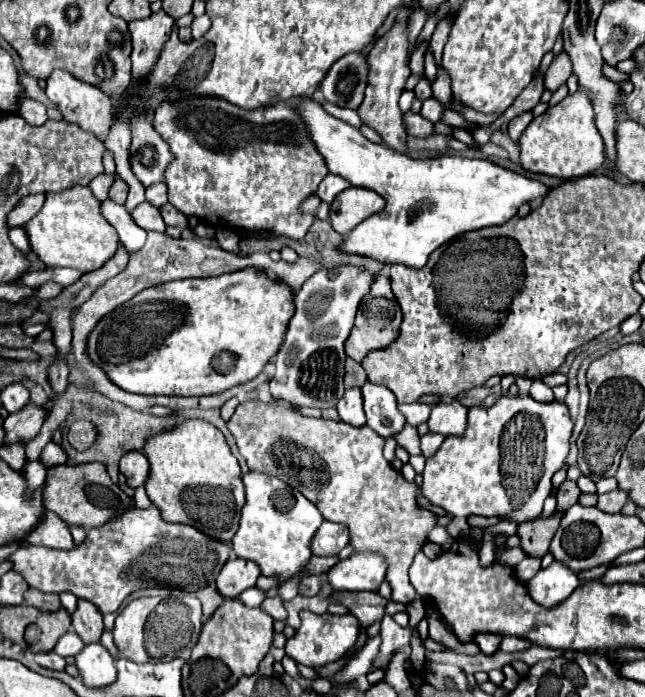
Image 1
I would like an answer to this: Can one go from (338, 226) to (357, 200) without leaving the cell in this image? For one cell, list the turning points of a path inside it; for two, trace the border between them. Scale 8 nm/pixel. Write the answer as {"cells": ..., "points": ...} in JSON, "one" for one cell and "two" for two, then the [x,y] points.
{"cells":"one","points":[[351,213]]}

